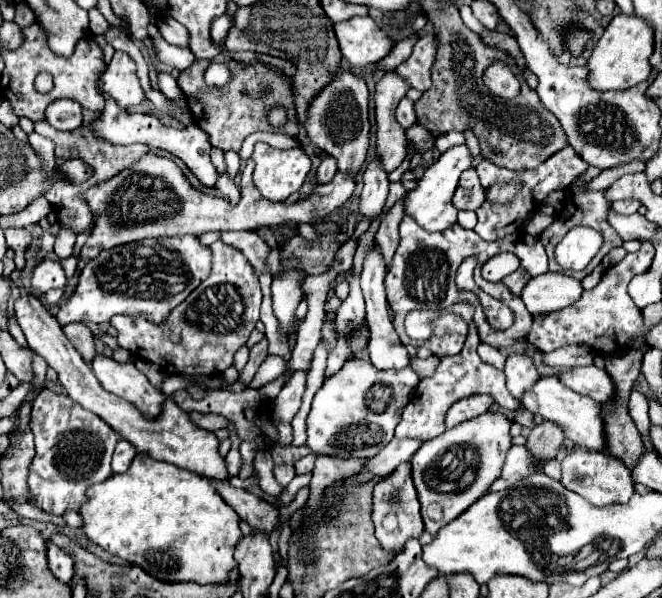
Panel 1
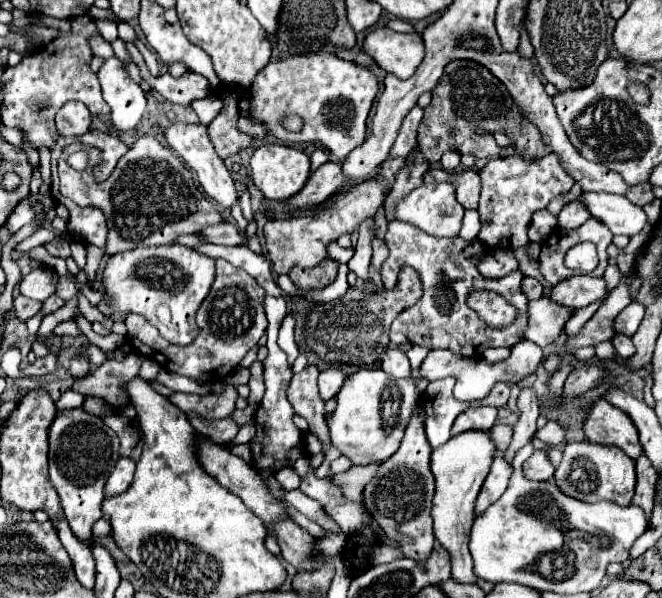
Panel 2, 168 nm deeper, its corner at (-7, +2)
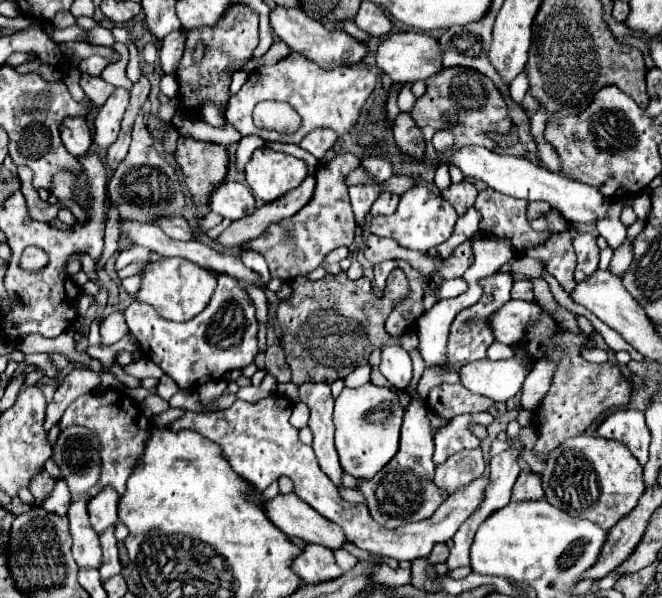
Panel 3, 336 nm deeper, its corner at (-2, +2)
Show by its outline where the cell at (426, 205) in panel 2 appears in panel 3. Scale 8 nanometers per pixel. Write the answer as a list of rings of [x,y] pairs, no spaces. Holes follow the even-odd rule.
[[[415,185],[413,189],[405,191],[405,195],[401,195],[399,207],[395,213],[373,217],[369,229],[373,231],[373,235],[395,239],[401,247],[427,253],[429,249],[449,239],[449,235],[453,233],[455,221],[457,221],[457,211],[453,211],[449,201],[445,201],[441,195],[427,193],[427,189],[421,185]]]

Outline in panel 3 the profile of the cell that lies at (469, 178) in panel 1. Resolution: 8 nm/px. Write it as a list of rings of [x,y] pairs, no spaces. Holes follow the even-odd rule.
[[[461,181],[461,183],[451,183],[447,189],[441,189],[441,197],[445,197],[459,215],[463,215],[467,209],[475,205],[477,199],[477,189],[471,181]]]

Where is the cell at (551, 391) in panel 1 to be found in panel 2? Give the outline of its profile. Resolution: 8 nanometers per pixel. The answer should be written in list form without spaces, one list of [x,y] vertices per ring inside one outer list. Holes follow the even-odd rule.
[[[608,401],[594,403],[588,419],[584,421],[584,433],[588,441],[620,447],[632,459],[638,459],[642,455],[636,425],[622,409],[614,407]]]

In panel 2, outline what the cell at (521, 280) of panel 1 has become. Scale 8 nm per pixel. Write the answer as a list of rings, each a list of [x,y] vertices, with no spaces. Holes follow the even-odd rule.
[[[524,277],[524,281],[522,281],[522,293],[528,299],[540,299],[542,297],[542,283],[538,279]]]

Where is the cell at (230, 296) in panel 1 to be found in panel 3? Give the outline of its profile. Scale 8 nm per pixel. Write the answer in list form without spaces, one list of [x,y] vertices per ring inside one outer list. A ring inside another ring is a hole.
[[[217,275],[217,289],[209,305],[191,321],[165,321],[153,307],[139,301],[133,301],[123,315],[141,353],[157,363],[181,389],[197,389],[209,379],[225,377],[231,369],[243,369],[253,363],[259,351],[255,305],[237,279],[229,275]]]

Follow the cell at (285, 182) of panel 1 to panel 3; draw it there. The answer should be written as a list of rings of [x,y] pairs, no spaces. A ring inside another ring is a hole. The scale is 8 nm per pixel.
[[[255,149],[244,170],[253,195],[263,203],[275,201],[307,177],[307,163],[287,153]]]

